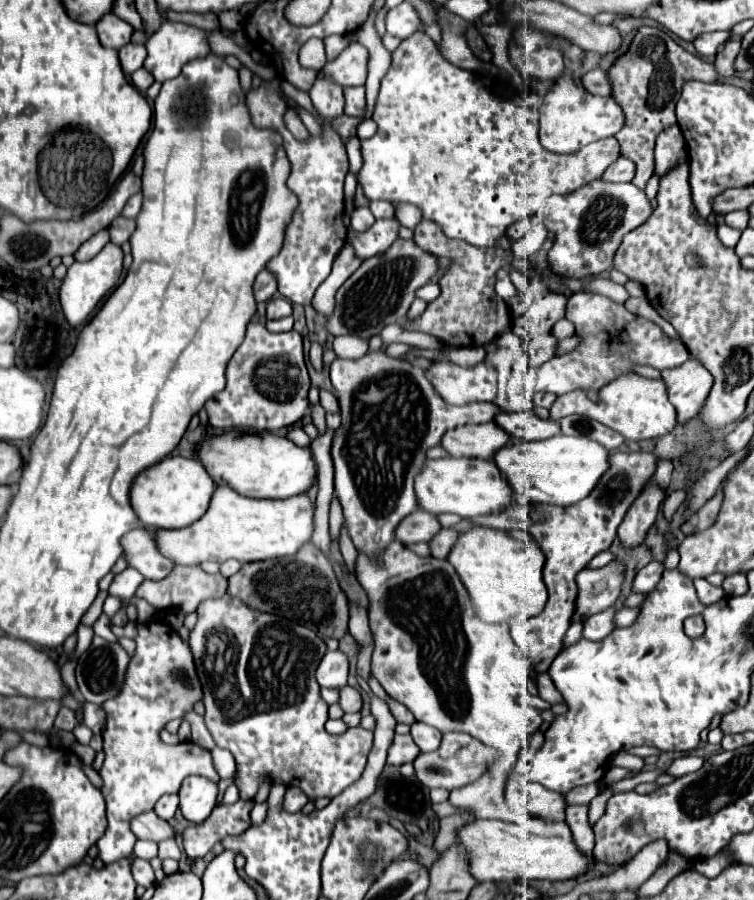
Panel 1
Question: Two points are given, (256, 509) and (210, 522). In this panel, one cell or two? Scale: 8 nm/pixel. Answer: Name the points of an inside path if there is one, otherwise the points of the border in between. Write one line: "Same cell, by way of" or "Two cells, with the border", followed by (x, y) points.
Same cell, by way of (233, 515)

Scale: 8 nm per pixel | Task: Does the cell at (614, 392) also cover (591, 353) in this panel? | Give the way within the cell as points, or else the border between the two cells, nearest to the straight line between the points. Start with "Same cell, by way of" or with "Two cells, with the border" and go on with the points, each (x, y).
Two cells, with the border (558, 397), (570, 392), (584, 391), (590, 400), (597, 402), (599, 400), (599, 391), (606, 387), (606, 384), (617, 380), (620, 376), (633, 373)

